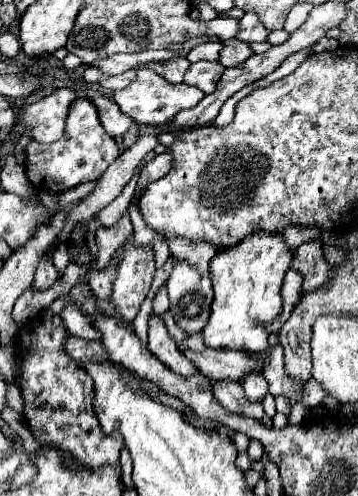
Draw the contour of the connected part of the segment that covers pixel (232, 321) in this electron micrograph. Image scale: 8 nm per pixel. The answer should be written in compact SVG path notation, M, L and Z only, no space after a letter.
M256 232L234 248L220 250L210 262L214 302L210 320L202 330L204 344L210 348L246 350L250 354L264 352L268 348L266 326L282 312L282 282L290 262L292 252L278 232Z

